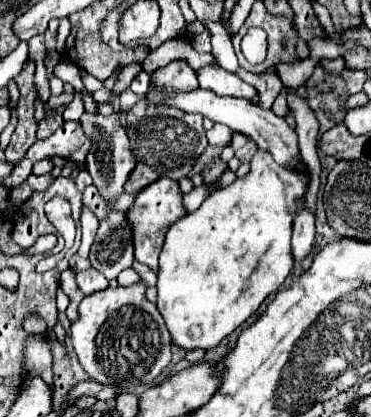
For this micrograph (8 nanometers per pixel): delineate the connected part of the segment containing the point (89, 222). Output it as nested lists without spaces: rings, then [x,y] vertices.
[[[85,208],[81,214],[81,228],[83,228],[83,238],[81,238],[81,246],[79,246],[79,256],[87,258],[89,250],[93,246],[93,240],[97,236],[97,228],[99,228],[99,220]]]

